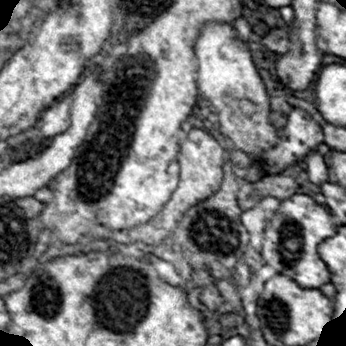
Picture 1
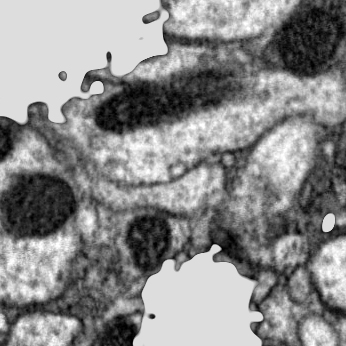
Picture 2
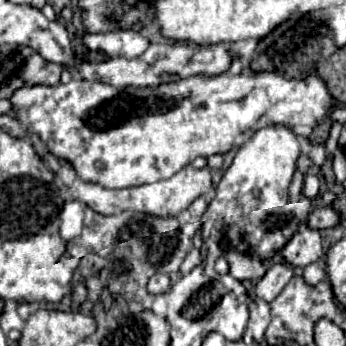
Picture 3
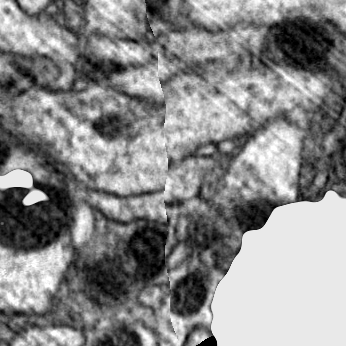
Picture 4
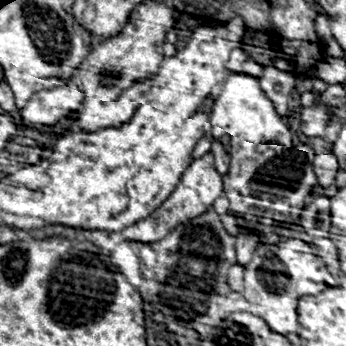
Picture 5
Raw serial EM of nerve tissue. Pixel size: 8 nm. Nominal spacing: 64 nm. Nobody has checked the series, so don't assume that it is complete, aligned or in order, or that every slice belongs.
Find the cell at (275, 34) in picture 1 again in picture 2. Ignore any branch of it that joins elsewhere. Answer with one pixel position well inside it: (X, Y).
(342, 190)

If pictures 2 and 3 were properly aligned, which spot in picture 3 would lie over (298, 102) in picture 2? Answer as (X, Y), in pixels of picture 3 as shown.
(286, 104)

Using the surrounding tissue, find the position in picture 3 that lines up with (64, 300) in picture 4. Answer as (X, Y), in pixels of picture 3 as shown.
(74, 288)

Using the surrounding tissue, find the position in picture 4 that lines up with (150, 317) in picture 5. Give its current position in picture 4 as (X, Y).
(67, 279)

